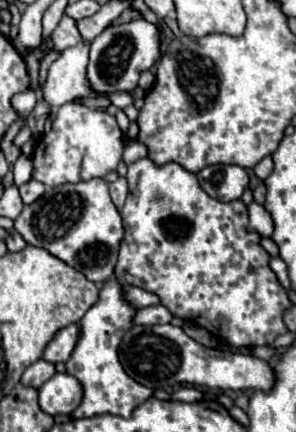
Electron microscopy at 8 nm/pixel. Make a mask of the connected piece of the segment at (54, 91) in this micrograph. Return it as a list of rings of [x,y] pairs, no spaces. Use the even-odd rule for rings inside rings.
[[[82,41],[76,47],[64,49],[62,57],[50,65],[48,79],[44,83],[44,99],[54,109],[82,97],[92,97],[92,99],[102,97],[92,89],[86,77],[88,49],[90,49],[90,43]]]

